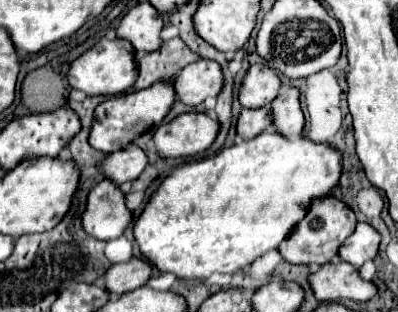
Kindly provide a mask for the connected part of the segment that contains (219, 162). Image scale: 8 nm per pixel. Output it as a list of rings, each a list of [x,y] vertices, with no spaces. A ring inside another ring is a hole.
[[[261,132],[259,136],[251,138],[251,140],[245,140],[245,142],[237,142],[225,150],[221,150],[219,154],[211,156],[211,158],[205,158],[201,162],[189,162],[189,164],[183,164],[179,168],[175,168],[161,184],[159,188],[151,194],[147,206],[143,208],[143,212],[139,214],[139,218],[135,220],[135,226],[133,226],[133,236],[135,236],[135,242],[139,244],[139,250],[141,254],[153,262],[161,272],[171,272],[175,274],[177,278],[187,278],[187,280],[207,280],[213,272],[219,272],[219,274],[235,274],[237,270],[241,270],[243,266],[251,264],[255,258],[263,256],[265,252],[277,248],[279,242],[285,240],[285,236],[291,232],[291,228],[307,214],[307,208],[311,204],[311,200],[315,198],[323,198],[327,194],[331,194],[331,190],[337,186],[339,182],[339,176],[341,176],[341,154],[329,146],[323,146],[323,144],[313,144],[305,138],[299,138],[299,140],[287,140],[287,138],[281,138],[281,136],[275,136],[275,132]]]

